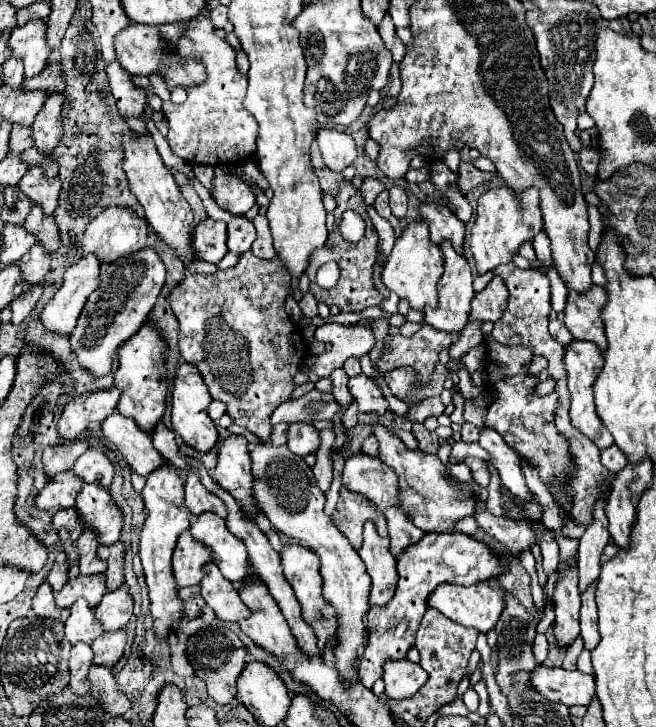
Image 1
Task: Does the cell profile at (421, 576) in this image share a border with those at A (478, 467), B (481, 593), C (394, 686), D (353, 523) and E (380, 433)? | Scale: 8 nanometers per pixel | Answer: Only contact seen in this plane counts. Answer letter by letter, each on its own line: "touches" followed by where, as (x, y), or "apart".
A: apart
B: touches (450, 583)
C: touches (389, 659)
D: apart
E: touches (439, 532)

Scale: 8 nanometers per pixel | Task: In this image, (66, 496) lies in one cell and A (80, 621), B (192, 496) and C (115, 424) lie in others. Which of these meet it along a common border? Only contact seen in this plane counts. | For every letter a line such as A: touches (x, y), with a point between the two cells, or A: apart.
A: apart
B: apart
C: apart

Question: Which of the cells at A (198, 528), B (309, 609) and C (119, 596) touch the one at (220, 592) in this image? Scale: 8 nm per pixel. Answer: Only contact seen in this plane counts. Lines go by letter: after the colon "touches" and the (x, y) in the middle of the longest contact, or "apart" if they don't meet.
A: touches (222, 574)
B: apart
C: apart

